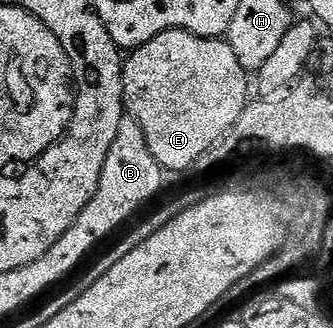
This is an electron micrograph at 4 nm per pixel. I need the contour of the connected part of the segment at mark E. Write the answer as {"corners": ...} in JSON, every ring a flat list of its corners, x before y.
{"corners":[[175,28,171,32,157,34,157,38,153,38,149,42,142,44,139,48,134,49,134,51,124,59,123,103,126,111,141,126,141,130,145,130,145,142,149,142,149,150,153,154,153,158,157,158,157,162,168,173,183,171,186,173,193,166,193,162,197,162,197,158,201,158,201,154,205,154,205,150,209,150,213,147,214,144,238,122,241,118,241,114,247,109,249,103,249,95,247,96,247,80,249,80,249,73,241,66,241,62,237,62,237,54,233,54,231,45,227,43,226,39,212,38,209,36,194,36,191,32,183,32,180,28]]}

